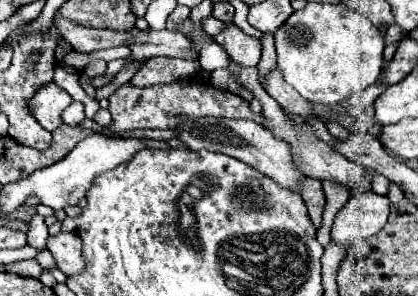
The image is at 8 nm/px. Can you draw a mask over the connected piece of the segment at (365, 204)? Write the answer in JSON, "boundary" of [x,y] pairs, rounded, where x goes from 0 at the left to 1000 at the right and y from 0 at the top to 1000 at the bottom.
{"boundary":[[[866,649],[842,662],[799,736],[794,811],[818,824],[852,824],[856,811],[900,791],[923,757],[928,716],[928,662],[909,662],[900,649]]]}

